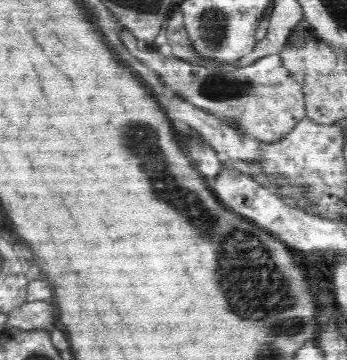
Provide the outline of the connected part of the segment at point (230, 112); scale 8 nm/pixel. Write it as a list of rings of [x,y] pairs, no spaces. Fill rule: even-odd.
[[[127,29],[121,31],[121,41],[135,57],[155,70],[177,95],[218,118],[227,121],[231,118],[230,123],[261,142],[269,144],[283,139],[306,116],[302,87],[285,69],[280,54],[262,57],[243,68],[206,68],[173,55],[160,56],[155,44],[141,44]]]

